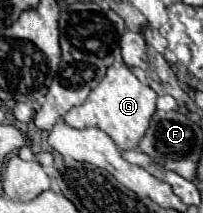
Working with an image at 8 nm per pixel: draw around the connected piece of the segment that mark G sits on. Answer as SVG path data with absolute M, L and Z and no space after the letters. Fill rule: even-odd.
M110 66L102 82L88 94L86 102L80 106L74 106L68 114L64 114L66 124L74 128L86 128L94 126L104 130L122 150L136 148L142 140L142 134L146 134L150 118L156 112L156 92L142 84L128 66Z

